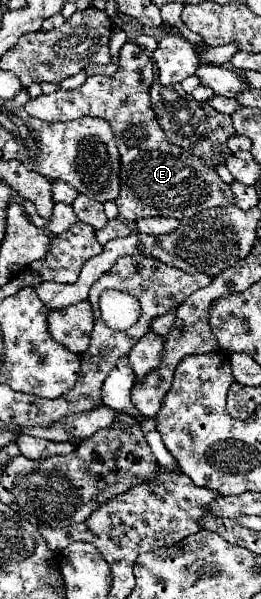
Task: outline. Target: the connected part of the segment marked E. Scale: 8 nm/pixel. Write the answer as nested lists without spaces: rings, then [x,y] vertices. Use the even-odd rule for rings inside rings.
[[[127,41],[119,51],[119,71],[115,75],[93,75],[79,89],[59,89],[51,95],[31,97],[25,109],[37,119],[53,123],[79,117],[101,117],[109,121],[121,153],[121,195],[115,203],[119,217],[125,221],[143,217],[173,217],[181,221],[211,207],[235,205],[231,187],[221,181],[213,167],[167,141],[149,101],[151,81],[153,63],[149,55],[139,45]]]

